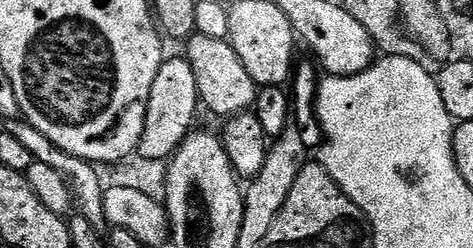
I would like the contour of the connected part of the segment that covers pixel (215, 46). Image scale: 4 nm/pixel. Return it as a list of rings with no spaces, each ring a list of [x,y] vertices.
[[[196,33],[187,38],[186,45],[186,56],[190,67],[194,67],[196,89],[200,92],[203,108],[205,105],[221,119],[227,119],[236,116],[237,113],[247,113],[255,106],[258,86],[250,71],[246,71],[242,59],[238,59],[231,41],[210,39],[210,35]]]

